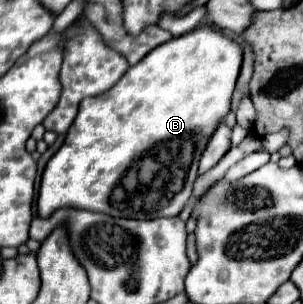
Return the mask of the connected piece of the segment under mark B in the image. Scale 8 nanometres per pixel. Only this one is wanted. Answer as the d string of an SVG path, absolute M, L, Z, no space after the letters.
M198 26L178 38L172 38L164 46L158 46L156 50L152 50L152 54L148 54L136 66L130 66L128 72L120 78L120 82L114 88L110 88L108 92L104 92L100 96L84 98L80 102L78 116L74 118L62 148L50 158L50 162L46 164L46 170L42 174L42 184L40 184L40 192L38 192L38 214L42 218L46 218L52 214L52 210L58 210L58 208L82 208L82 210L90 210L90 212L104 212L110 216L120 216L120 218L178 216L180 210L184 208L184 204L188 202L188 198L192 196L192 184L198 178L198 160L208 144L208 138L212 138L216 126L230 112L230 98L232 98L232 92L236 86L240 68L242 68L242 46L238 42L234 42L232 38L224 36L214 26Z

